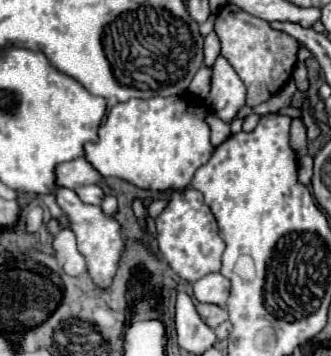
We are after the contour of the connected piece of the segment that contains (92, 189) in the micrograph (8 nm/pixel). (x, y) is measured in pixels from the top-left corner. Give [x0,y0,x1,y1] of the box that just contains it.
[75,184,103,204]

